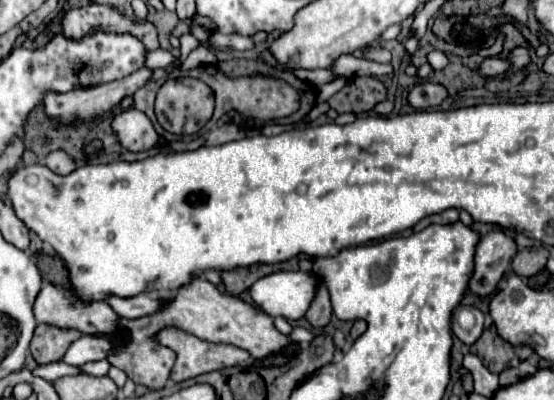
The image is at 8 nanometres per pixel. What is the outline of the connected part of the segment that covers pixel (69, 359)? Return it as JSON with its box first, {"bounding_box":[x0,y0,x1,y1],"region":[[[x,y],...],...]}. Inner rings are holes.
{"bounding_box":[62,335,117,367],"region":[[[83,335],[70,345],[62,361],[79,367],[87,361],[107,359],[115,349],[117,349],[117,345],[107,337]]]}

